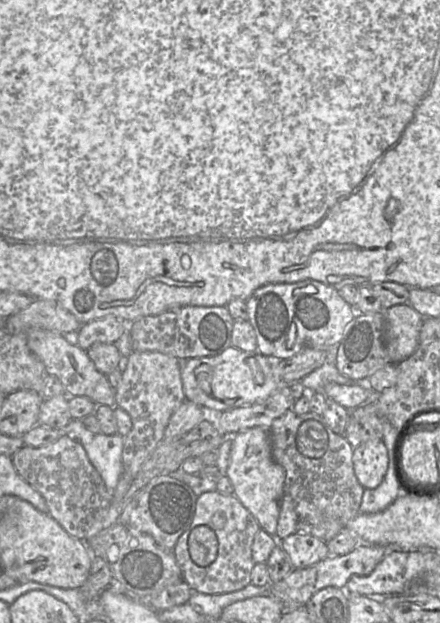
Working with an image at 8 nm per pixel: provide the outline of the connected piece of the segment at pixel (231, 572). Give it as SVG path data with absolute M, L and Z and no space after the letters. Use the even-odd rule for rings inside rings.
M215 490L198 496L193 520L190 526L178 538L173 549L173 554L181 570L183 581L190 586L192 591L203 594L234 592L251 584L251 572L256 564L252 557L252 544L255 535L260 529L261 527L256 518L234 494L223 495ZM216 512L224 513L226 517L223 528L214 530L219 544L218 554L210 565L200 567L190 558L188 538L191 531L200 525L207 525L213 529L211 519Z

